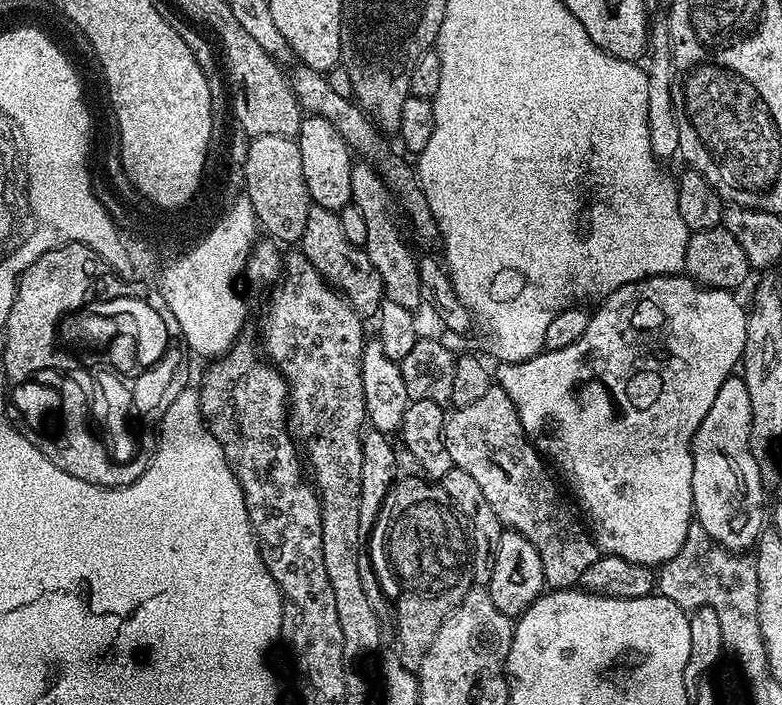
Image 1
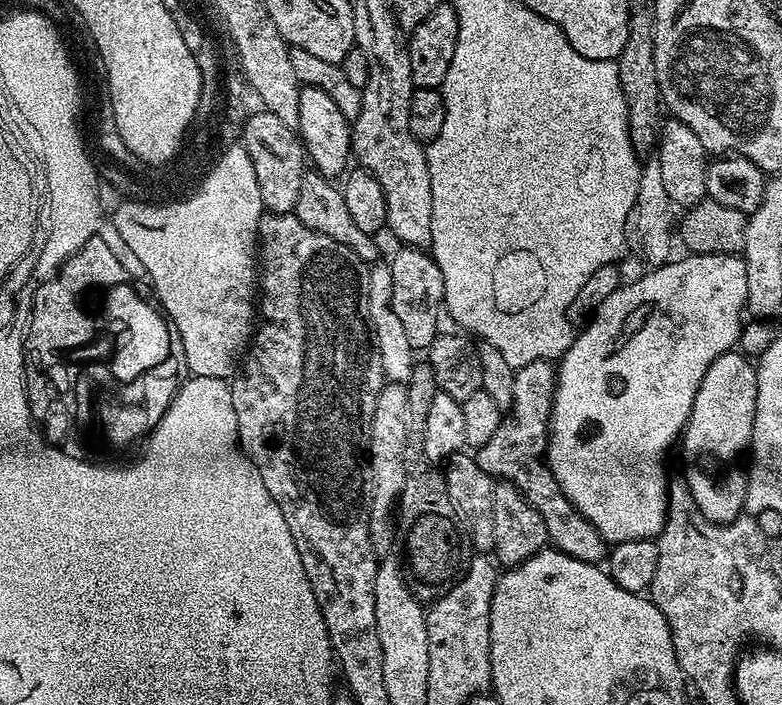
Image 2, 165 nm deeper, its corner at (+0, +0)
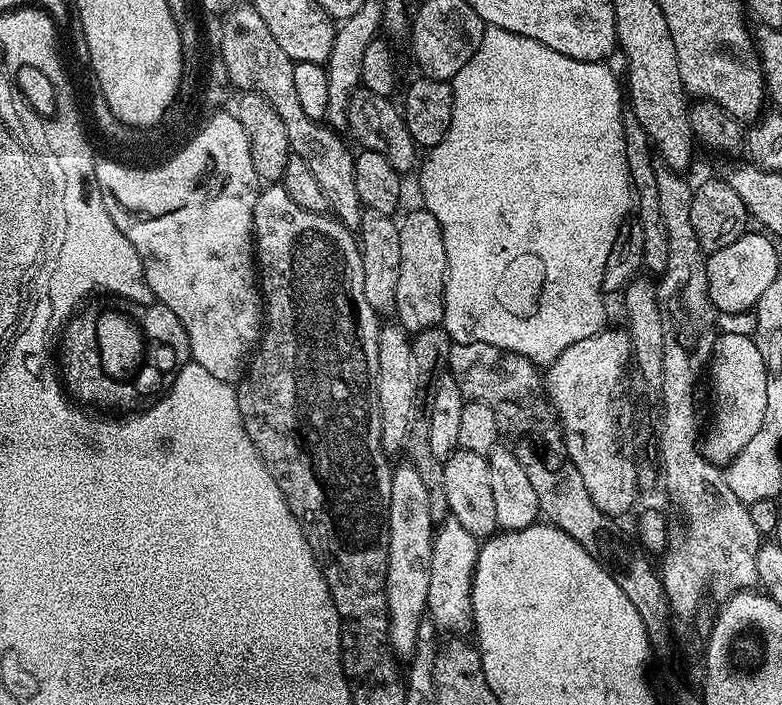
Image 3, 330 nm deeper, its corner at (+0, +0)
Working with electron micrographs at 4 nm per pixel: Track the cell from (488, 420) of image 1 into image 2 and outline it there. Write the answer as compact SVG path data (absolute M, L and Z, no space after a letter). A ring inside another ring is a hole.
M539 360L516 369L514 374L514 394L512 407L506 418L501 419L494 438L474 455L478 466L486 470L497 481L513 484L521 494L542 514L546 522L548 543L557 552L578 558L578 562L599 565L610 551L608 541L598 534L598 530L562 494L562 486L546 463L546 441L548 438L548 419L552 413L552 395L556 393L556 368L553 361Z

